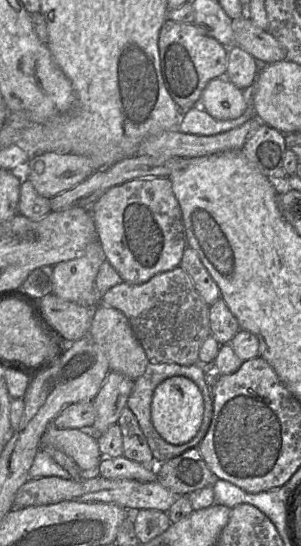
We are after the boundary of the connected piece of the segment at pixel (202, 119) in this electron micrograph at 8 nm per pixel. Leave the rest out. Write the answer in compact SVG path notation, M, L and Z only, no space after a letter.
M247 93L247 108L238 118L218 120L213 118L200 106L194 106L182 112L178 130L182 133L194 134L197 136L214 136L239 127L254 117L255 114L251 97Z

